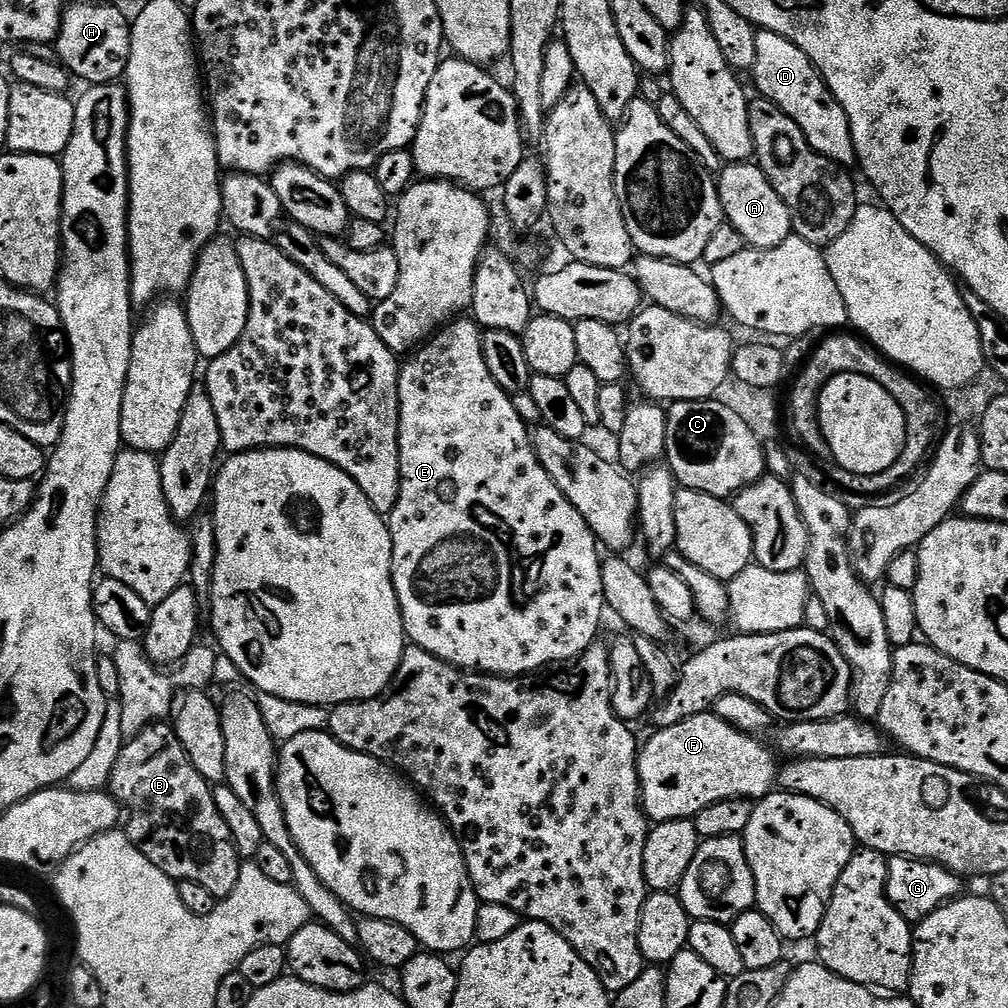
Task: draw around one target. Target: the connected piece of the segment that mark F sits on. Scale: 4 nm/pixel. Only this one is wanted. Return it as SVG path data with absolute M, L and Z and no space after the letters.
M709 710L694 718L678 722L678 726L662 728L651 733L648 741L643 741L638 752L636 765L640 775L640 802L649 821L692 820L706 806L723 800L759 801L773 791L778 780L776 756L763 744L759 735L743 732L730 722L722 722L715 711Z

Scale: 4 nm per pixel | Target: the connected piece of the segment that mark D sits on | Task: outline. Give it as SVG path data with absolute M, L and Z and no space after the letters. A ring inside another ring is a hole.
M763 30L757 31L757 58L750 69L750 76L756 83L756 88L763 99L774 102L774 106L786 113L794 122L798 122L798 130L810 142L812 149L826 158L830 158L835 164L841 166L855 165L857 163L854 150L854 138L850 130L850 122L846 110L829 92L826 82L820 77L820 71L782 34L774 34Z

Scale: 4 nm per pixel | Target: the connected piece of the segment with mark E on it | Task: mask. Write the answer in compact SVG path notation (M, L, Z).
M453 319L451 322L443 325L427 343L417 347L403 361L400 369L400 493L398 494L398 502L394 506L394 510L387 517L386 523L388 533L392 536L392 581L394 582L396 597L400 603L400 613L404 619L404 631L407 639L415 647L434 654L439 660L445 660L447 664L452 664L455 668L483 672L494 676L519 678L529 674L539 673L541 670L547 669L544 668L547 664L556 664L552 666L567 665L569 662L579 658L589 646L597 643L599 636L596 635L600 632L600 619L606 616L606 605L604 603L604 591L602 590L602 570L600 569L602 556L596 553L596 548L598 549L596 536L590 530L588 523L582 518L582 514L578 514L578 510L574 510L574 506L570 506L570 502L564 497L562 490L558 490L558 486L554 486L550 474L546 474L546 470L538 462L538 458L532 449L532 437L530 435L529 425L524 425L524 420L520 417L520 412L516 409L516 404L512 400L515 399L509 393L504 392L502 386L498 386L498 382L494 382L490 370L486 370L486 358L482 354L482 329L476 323L475 319Z

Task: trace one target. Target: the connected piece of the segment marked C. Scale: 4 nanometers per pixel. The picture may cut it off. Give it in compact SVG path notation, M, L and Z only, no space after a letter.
M715 398L674 400L666 411L664 460L680 488L728 500L765 475L765 445L730 406L722 406Z

